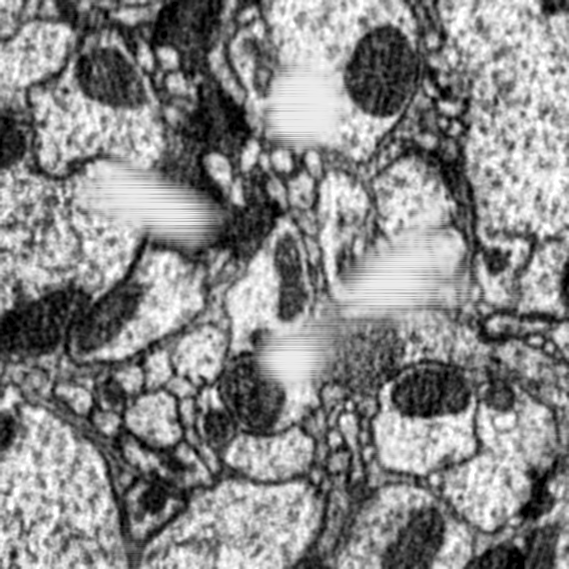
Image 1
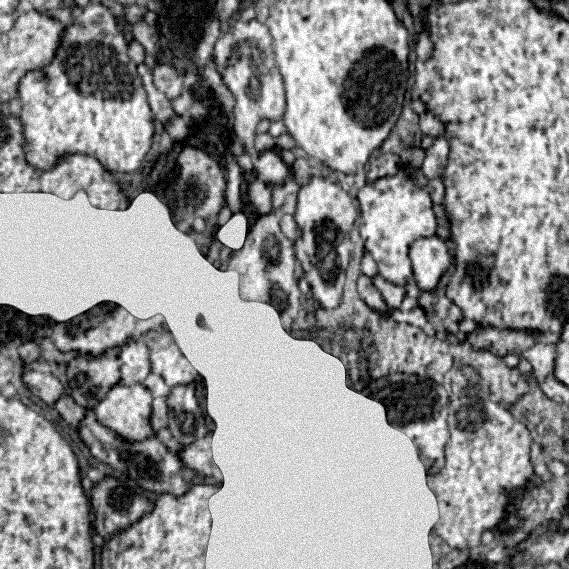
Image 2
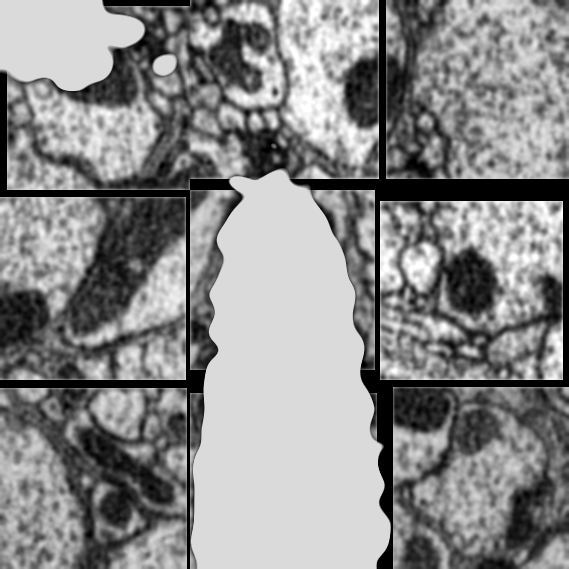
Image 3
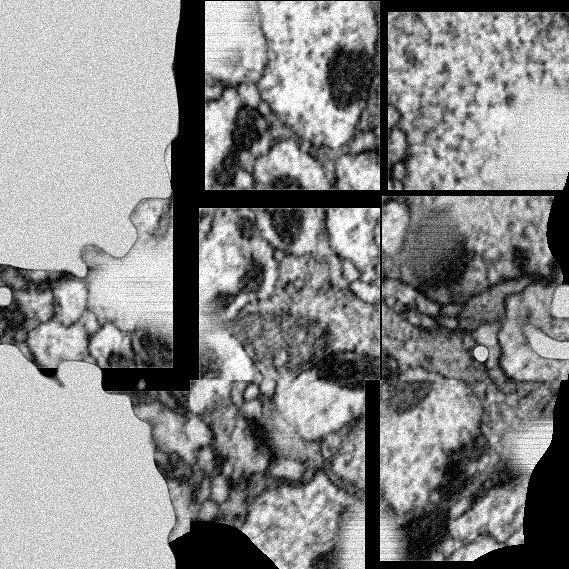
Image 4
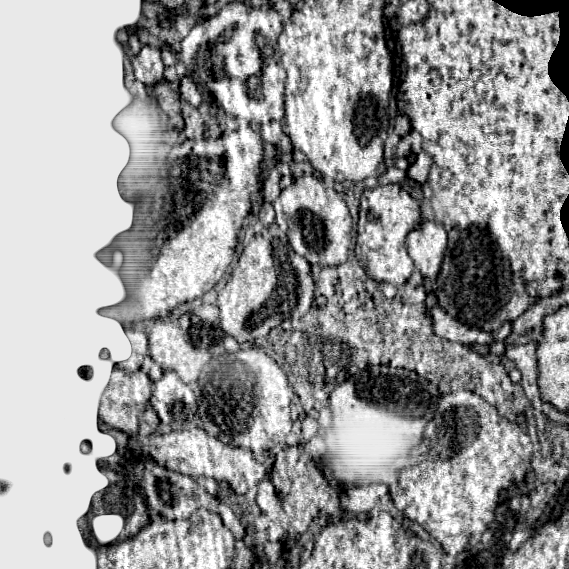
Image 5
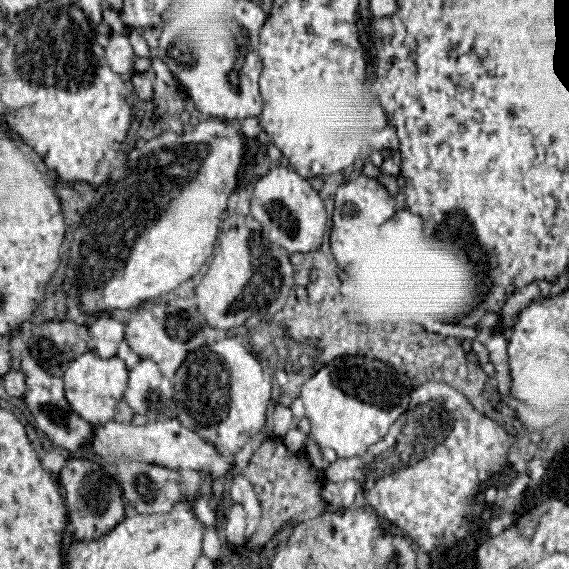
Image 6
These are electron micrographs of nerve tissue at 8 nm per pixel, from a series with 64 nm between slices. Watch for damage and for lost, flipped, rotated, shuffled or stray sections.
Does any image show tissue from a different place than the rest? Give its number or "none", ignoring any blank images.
none

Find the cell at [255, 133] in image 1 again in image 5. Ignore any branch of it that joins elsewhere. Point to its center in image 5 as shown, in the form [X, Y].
[252, 89]

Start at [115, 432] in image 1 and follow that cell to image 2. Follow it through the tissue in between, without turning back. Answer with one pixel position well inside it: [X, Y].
[65, 406]

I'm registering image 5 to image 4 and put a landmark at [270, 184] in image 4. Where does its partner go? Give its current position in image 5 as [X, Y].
[295, 219]

